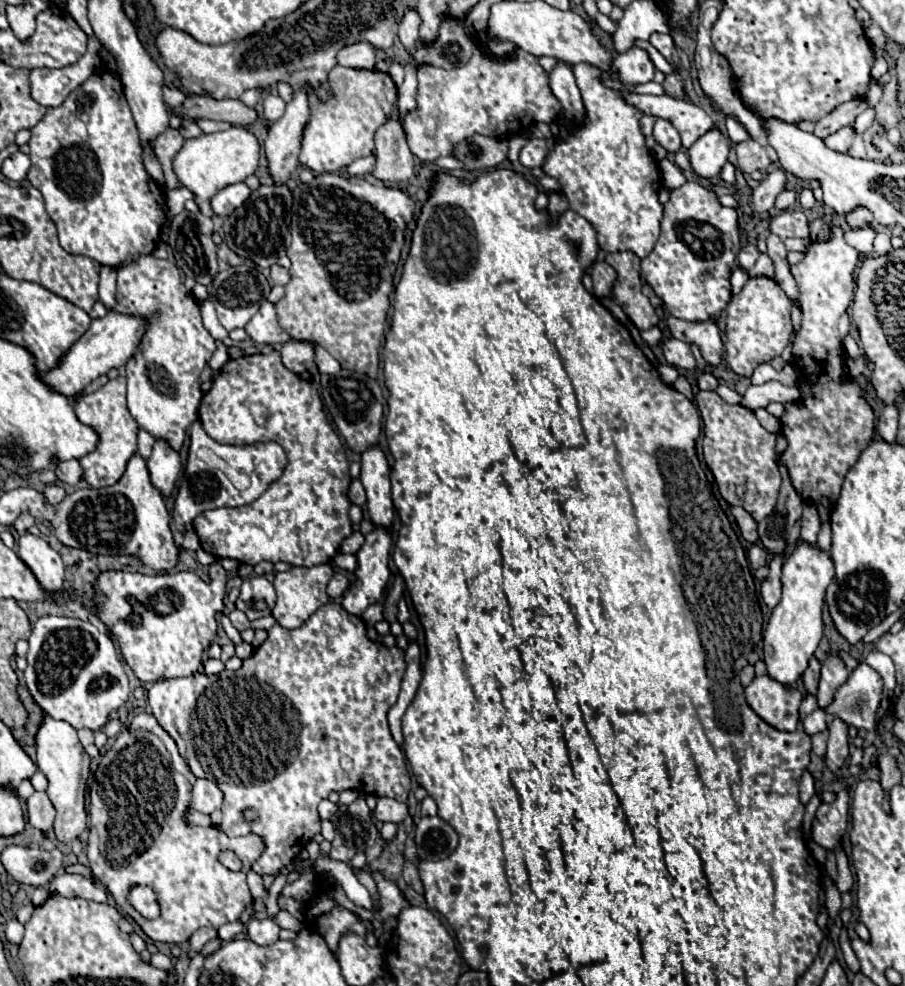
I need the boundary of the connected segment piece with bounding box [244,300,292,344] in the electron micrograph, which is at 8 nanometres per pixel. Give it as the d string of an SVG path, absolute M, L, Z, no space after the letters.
M264 300L264 304L260 304L258 312L252 316L252 320L246 324L244 330L256 344L284 344L284 342L292 340L278 326L274 304L270 304L268 300Z

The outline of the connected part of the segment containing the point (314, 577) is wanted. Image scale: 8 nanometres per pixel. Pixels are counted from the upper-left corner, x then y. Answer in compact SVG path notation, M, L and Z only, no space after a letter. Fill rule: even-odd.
M320 564L320 566L312 566L312 568L292 568L288 572L276 572L274 588L278 594L278 600L272 610L272 616L276 618L276 622L288 630L302 626L320 606L324 606L328 602L326 586L332 576L334 576L334 568L330 564Z

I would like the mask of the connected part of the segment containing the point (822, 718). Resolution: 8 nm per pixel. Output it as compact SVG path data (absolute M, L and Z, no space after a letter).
M816 708L810 716L806 716L806 720L802 722L804 730L812 736L816 732L822 732L828 728L828 714L822 710L822 708Z

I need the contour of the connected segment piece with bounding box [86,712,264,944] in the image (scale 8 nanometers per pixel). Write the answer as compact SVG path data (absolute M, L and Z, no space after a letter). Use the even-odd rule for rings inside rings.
M138 714L132 720L132 724L118 734L114 746L102 756L94 778L96 780L90 788L90 838L86 848L90 870L110 890L116 904L136 920L136 924L144 930L144 934L150 940L166 944L184 944L202 926L220 928L222 924L236 922L240 918L242 910L252 902L246 884L246 872L250 870L250 862L256 860L264 850L264 842L260 840L260 836L228 838L216 828L194 826L186 820L184 814L192 808L192 786L196 782L196 776L192 776L188 764L178 754L174 740L160 728L152 714ZM140 820L146 822L146 826L142 828L148 828L148 832L140 832ZM222 850L236 852L236 856L244 862L240 872L230 872L218 862L218 852ZM134 886L148 886L156 892L162 910L160 918L148 920L134 910L134 906L128 902L128 892Z

